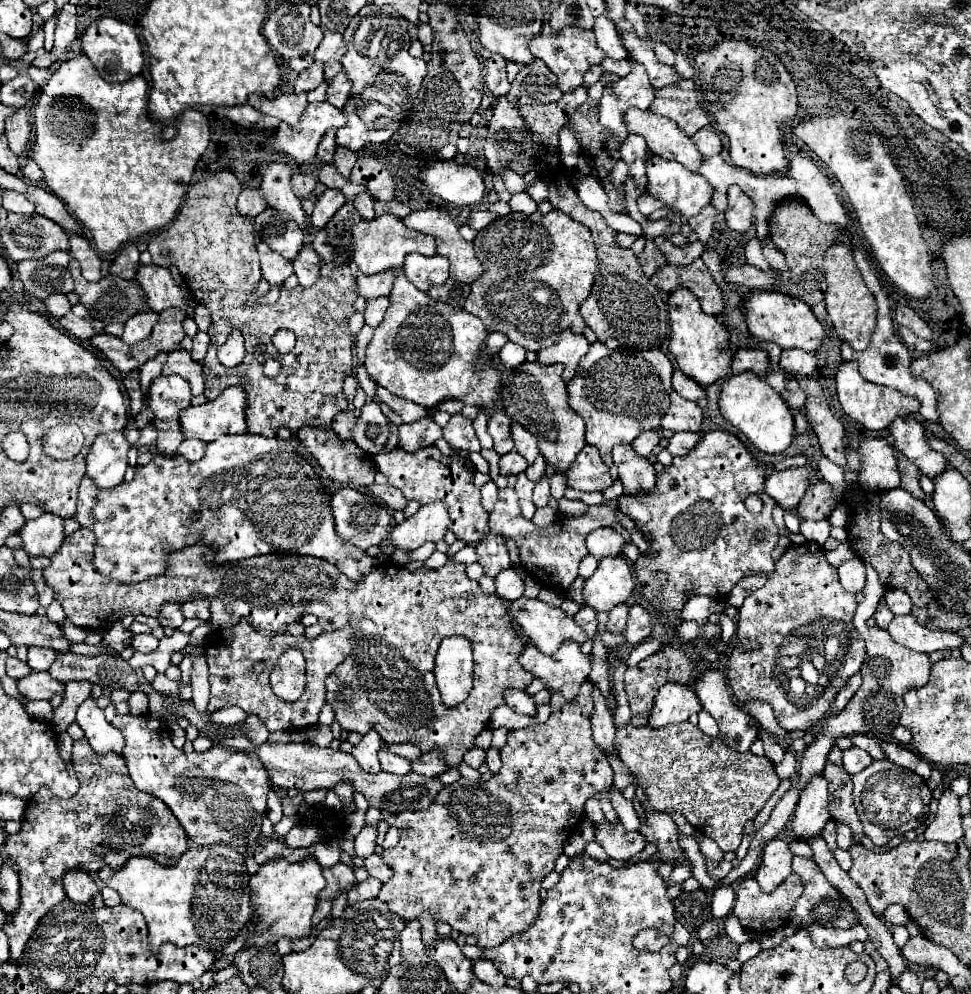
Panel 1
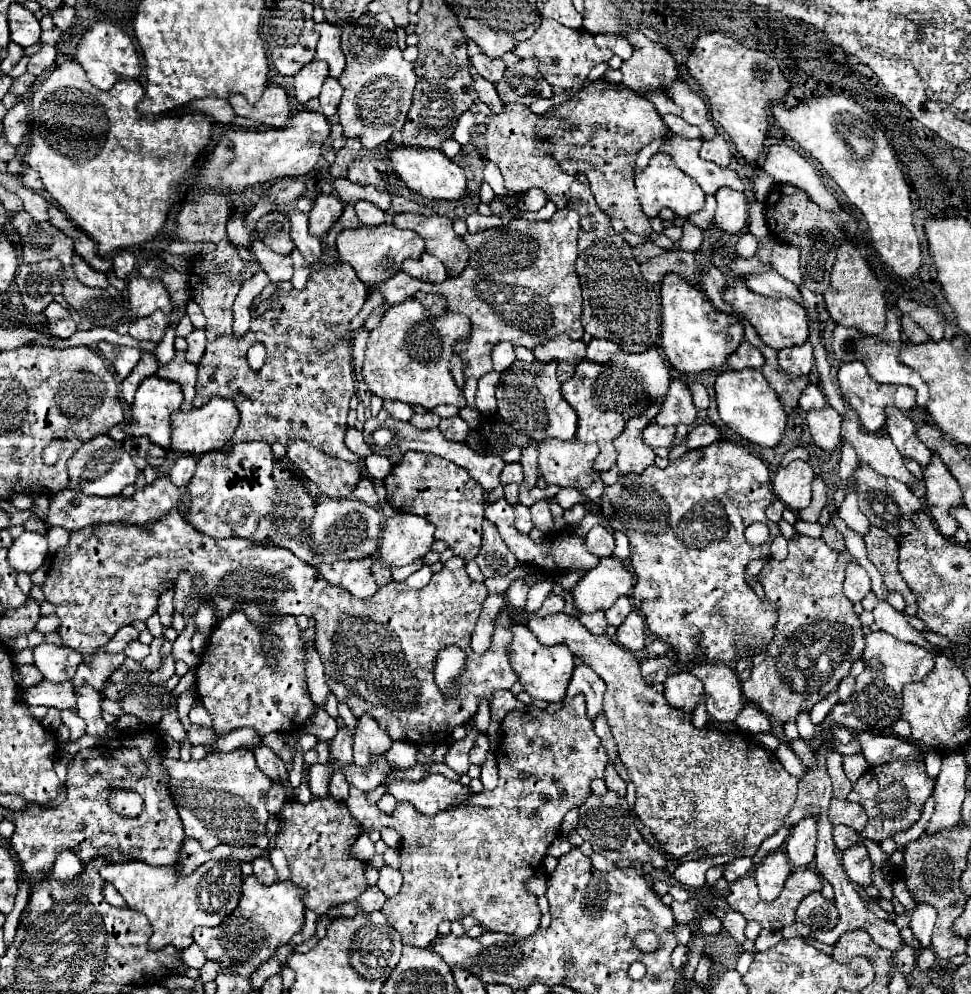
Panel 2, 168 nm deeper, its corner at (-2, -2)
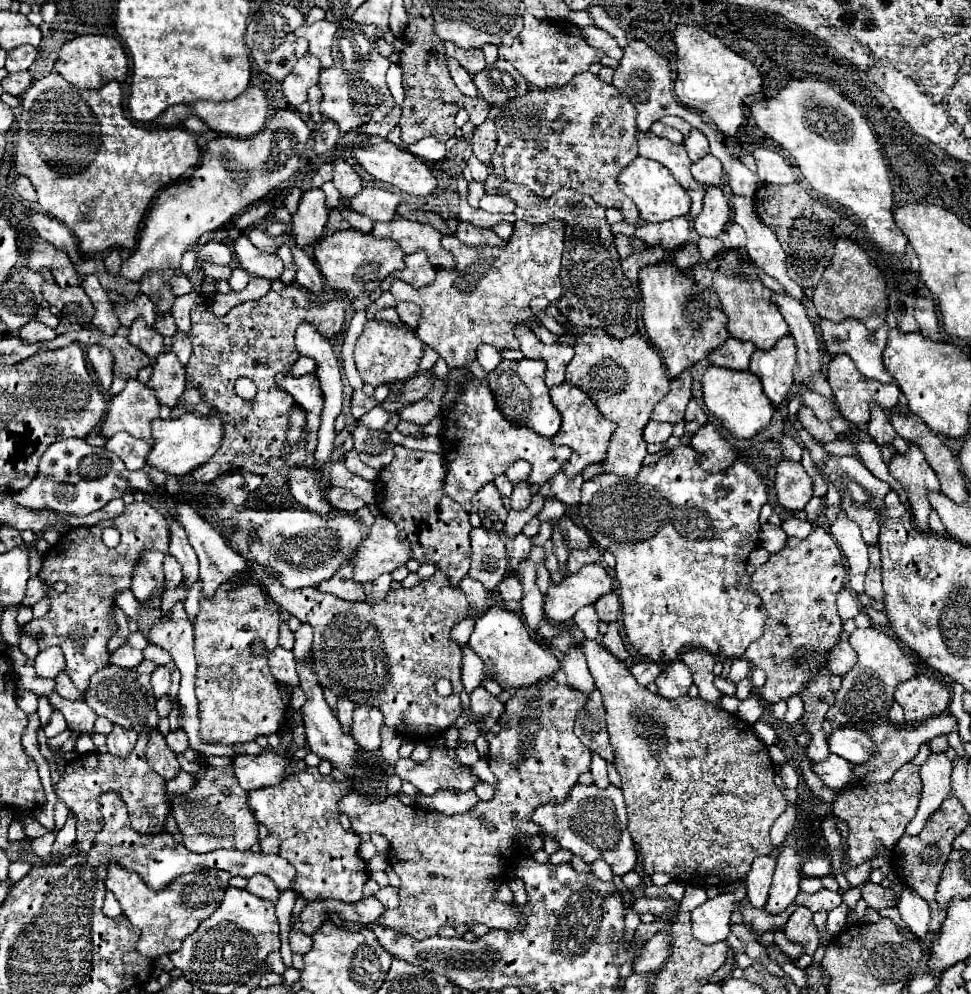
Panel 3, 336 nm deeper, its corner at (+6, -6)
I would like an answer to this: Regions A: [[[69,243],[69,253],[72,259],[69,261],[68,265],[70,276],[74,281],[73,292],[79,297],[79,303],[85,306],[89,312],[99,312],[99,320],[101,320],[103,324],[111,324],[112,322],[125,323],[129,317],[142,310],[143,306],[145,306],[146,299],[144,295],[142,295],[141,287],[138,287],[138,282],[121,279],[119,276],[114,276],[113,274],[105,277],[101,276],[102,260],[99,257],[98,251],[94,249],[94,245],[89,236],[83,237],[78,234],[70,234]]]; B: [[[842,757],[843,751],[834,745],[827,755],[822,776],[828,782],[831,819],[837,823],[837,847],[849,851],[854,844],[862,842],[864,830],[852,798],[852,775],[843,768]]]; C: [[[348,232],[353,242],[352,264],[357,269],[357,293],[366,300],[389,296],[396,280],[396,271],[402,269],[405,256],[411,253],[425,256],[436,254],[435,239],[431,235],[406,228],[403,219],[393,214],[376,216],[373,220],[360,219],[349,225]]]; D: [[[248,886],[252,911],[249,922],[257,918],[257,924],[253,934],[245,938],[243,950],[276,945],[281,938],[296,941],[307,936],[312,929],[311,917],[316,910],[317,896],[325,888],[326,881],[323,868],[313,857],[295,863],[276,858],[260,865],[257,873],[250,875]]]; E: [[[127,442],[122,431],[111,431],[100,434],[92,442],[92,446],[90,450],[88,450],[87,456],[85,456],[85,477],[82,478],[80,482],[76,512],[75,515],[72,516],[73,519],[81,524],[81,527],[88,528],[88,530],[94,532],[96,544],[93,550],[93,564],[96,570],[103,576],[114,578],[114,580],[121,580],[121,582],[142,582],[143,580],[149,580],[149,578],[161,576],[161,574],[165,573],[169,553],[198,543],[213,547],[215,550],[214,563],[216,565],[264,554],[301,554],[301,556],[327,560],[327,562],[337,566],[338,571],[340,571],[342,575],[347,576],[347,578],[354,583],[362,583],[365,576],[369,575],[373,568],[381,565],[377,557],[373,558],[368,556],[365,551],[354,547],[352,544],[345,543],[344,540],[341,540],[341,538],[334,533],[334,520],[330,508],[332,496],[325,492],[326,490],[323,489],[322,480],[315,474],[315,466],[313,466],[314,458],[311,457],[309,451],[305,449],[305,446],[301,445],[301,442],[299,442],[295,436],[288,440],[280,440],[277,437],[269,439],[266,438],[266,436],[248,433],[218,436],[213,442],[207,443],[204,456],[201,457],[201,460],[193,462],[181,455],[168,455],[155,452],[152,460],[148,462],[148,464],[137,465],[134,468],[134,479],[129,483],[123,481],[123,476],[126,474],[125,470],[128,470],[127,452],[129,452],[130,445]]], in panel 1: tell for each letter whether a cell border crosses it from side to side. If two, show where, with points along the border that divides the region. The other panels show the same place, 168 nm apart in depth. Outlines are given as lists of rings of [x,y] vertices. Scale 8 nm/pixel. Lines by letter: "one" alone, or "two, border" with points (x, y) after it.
A: two, border (72, 259), (75, 258), (77, 260), (80, 274), (86, 280), (96, 281), (102, 277)
B: two, border (837, 823), (844, 823), (851, 830), (855, 843)
C: two, border (357, 271), (359, 270), (365, 274), (378, 273), (389, 269), (395, 271)
D: one
E: two, border (85, 477), (88, 477), (102, 488), (112, 487), (124, 481)

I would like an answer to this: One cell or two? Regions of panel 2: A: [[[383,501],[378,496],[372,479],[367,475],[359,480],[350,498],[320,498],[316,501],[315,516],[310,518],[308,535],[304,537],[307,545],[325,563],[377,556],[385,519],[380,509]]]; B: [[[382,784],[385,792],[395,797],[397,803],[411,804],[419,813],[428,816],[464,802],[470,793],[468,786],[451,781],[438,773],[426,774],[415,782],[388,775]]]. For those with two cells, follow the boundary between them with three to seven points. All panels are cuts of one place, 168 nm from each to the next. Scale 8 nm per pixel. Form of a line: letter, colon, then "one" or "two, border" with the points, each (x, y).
A: two, border (352, 497), (366, 503), (379, 508)
B: one

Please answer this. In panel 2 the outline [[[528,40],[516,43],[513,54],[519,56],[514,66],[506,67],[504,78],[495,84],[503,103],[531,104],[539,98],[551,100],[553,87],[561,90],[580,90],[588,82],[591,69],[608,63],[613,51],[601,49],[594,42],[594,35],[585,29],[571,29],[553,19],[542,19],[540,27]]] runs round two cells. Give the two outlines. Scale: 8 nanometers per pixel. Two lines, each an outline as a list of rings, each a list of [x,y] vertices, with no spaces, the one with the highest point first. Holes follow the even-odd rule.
[[[542,19],[540,27],[528,40],[516,43],[513,54],[520,59],[536,60],[539,73],[543,74],[551,87],[561,90],[580,90],[588,82],[591,69],[599,64],[608,63],[614,56],[613,51],[601,49],[594,42],[594,35],[585,29],[571,29],[553,19]]]
[[[519,59],[506,67],[504,78],[494,85],[503,103],[531,104],[539,98],[551,100],[553,88],[539,73],[536,60]]]

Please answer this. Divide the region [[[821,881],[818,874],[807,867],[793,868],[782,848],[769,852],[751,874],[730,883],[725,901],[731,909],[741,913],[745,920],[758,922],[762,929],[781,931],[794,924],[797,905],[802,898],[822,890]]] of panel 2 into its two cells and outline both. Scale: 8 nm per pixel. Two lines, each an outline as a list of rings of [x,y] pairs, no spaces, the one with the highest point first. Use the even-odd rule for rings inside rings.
[[[785,849],[769,852],[763,861],[753,868],[752,872],[758,886],[759,897],[766,902],[776,900],[792,869],[791,861],[788,861]]]
[[[807,867],[793,868],[787,881],[785,881],[781,894],[779,894],[776,900],[766,902],[766,900],[759,897],[758,886],[756,885],[753,873],[751,873],[744,876],[744,878],[739,878],[739,880],[730,883],[728,888],[729,894],[727,894],[725,901],[731,909],[741,913],[745,920],[758,922],[762,926],[762,929],[781,931],[782,928],[794,924],[797,905],[801,902],[802,898],[822,890],[821,881],[818,874],[812,872]]]

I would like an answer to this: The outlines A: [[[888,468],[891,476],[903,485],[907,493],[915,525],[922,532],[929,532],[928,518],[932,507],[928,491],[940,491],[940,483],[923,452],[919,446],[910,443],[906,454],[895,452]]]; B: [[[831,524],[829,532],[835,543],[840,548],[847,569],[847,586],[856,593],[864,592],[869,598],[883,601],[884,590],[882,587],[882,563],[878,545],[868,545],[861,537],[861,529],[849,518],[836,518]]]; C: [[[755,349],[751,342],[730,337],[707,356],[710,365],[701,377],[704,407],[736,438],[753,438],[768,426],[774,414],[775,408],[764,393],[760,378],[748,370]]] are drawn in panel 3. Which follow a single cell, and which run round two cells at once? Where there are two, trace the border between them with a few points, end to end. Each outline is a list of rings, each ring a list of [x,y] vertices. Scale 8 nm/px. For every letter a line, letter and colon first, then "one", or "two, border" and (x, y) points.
A: one
B: two, border (868, 545), (867, 556), (869, 564), (863, 581), (864, 591)
C: two, border (710, 364), (721, 365), (730, 369), (747, 370)

